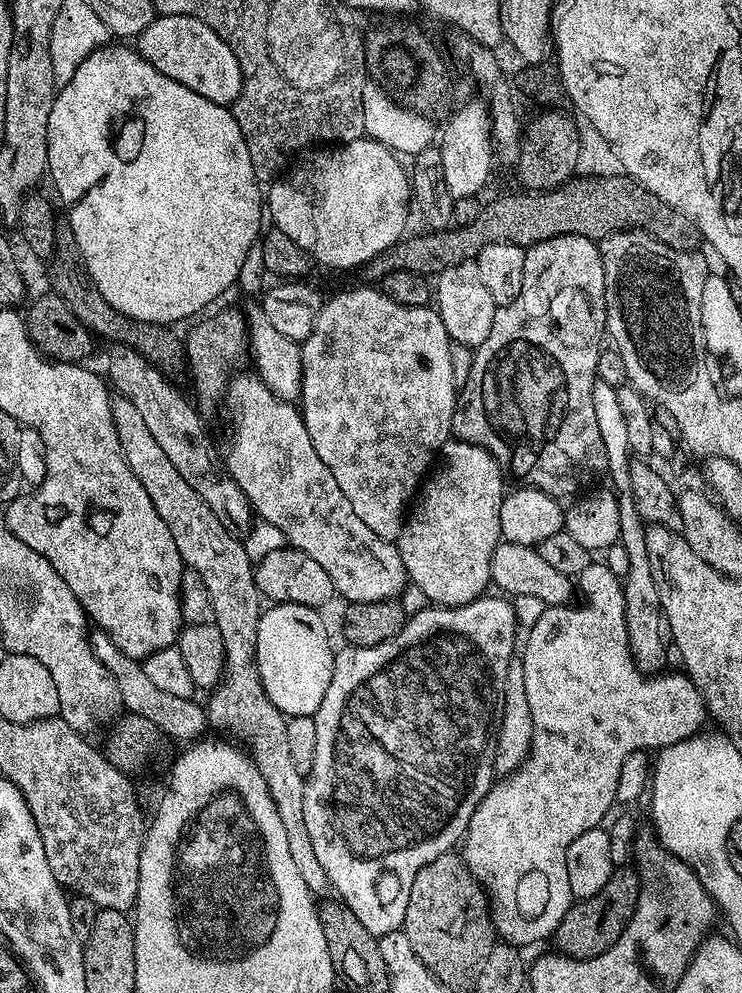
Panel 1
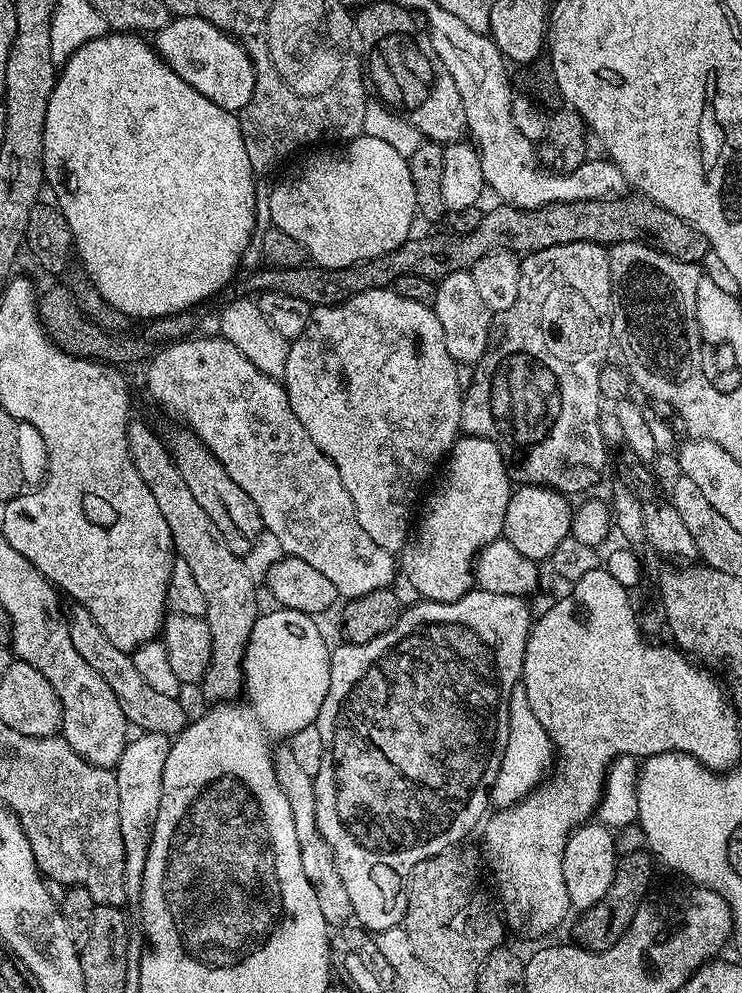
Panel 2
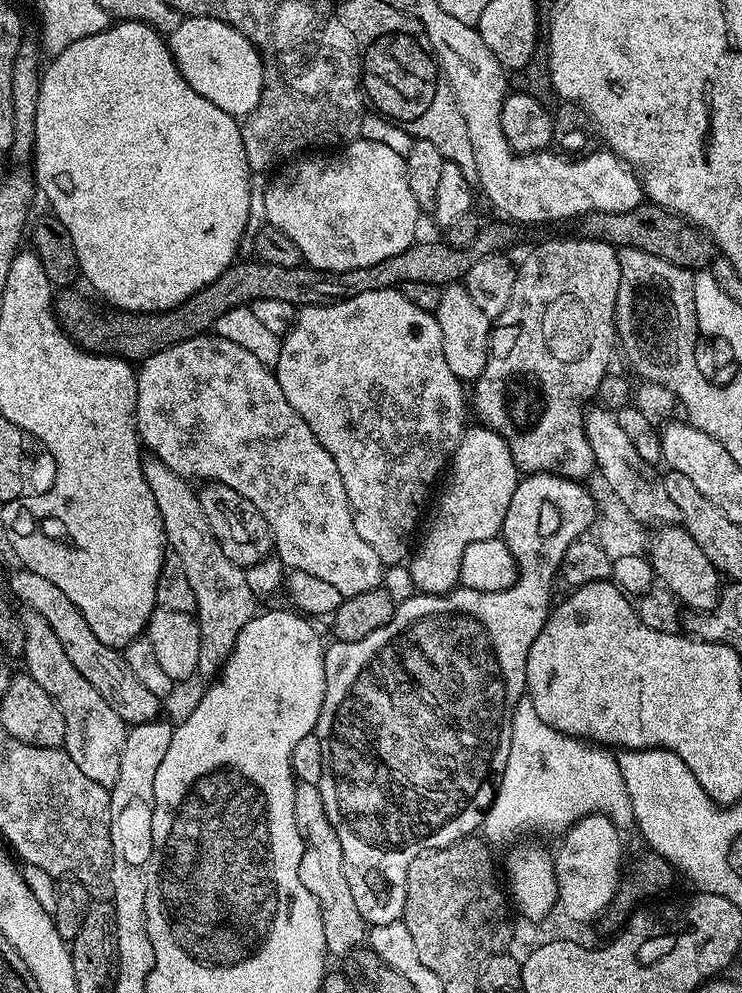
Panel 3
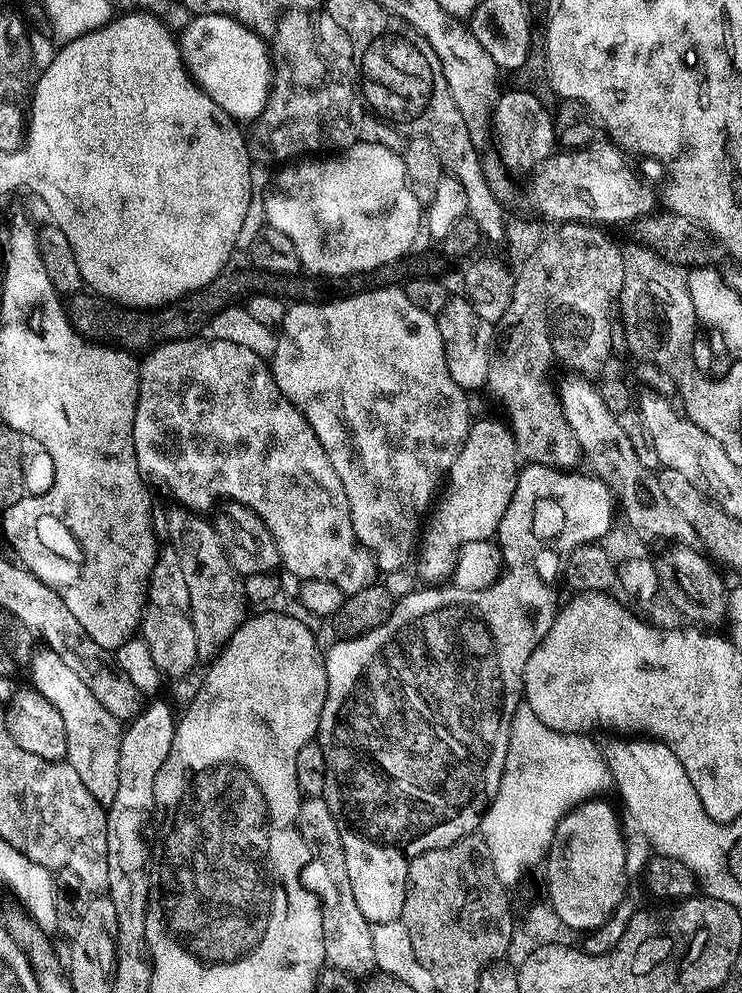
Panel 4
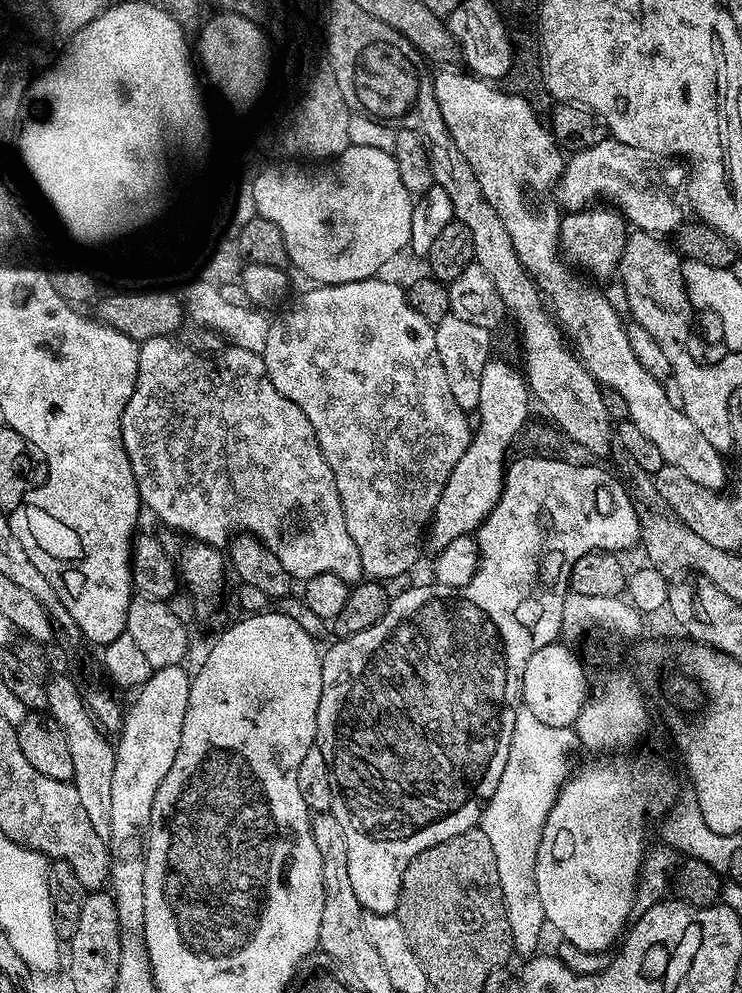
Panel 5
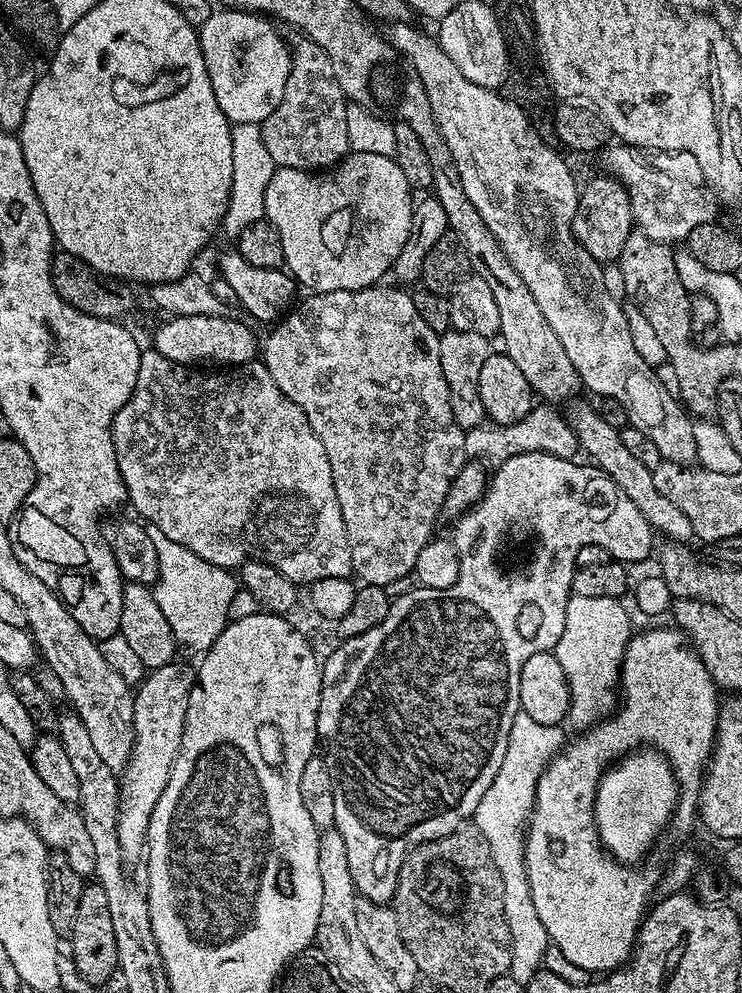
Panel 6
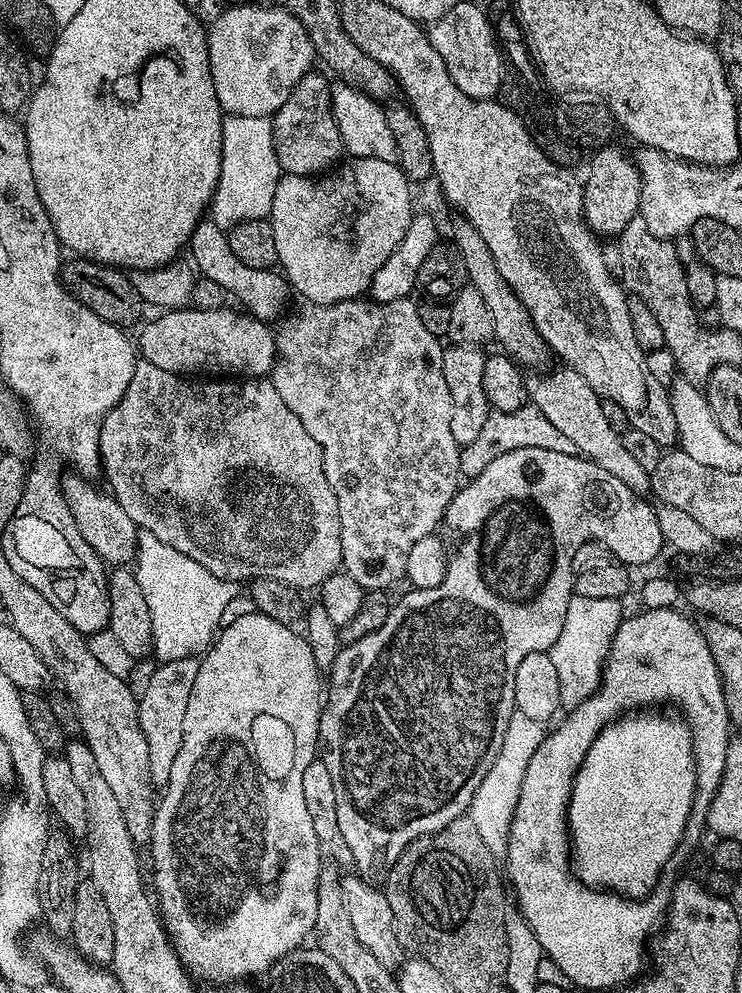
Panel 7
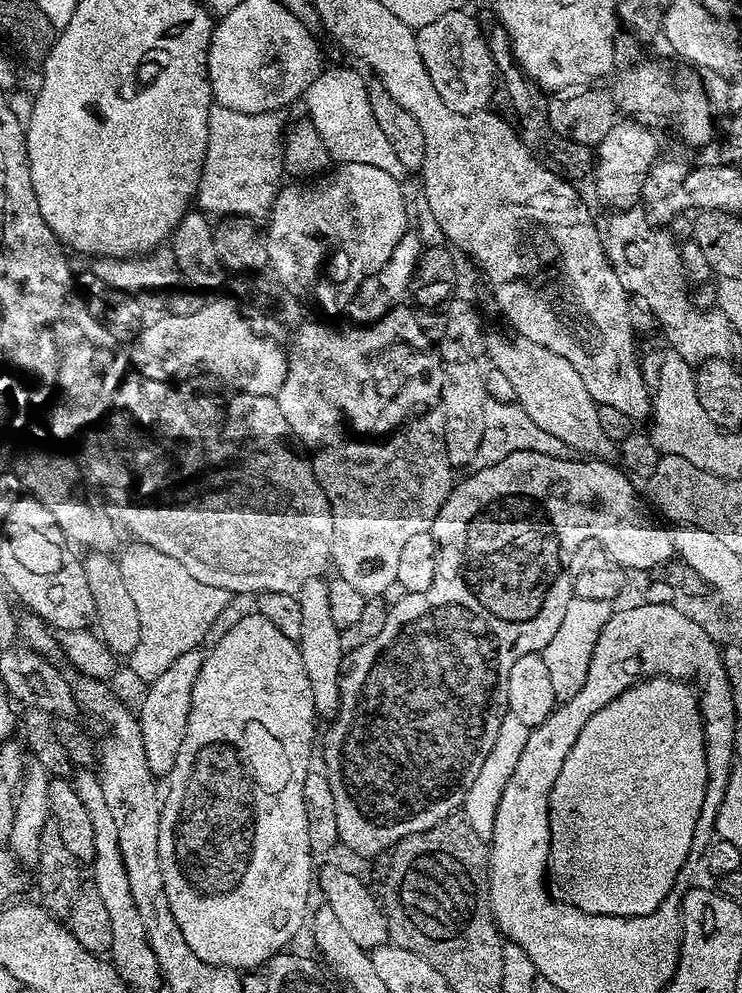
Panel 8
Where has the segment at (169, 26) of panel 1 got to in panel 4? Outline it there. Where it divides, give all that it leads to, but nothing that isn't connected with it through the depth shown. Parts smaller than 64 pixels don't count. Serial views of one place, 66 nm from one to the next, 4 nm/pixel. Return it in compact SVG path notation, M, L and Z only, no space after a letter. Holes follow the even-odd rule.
M206 14L193 16L178 36L180 56L195 82L227 116L237 122L251 122L262 114L268 101L268 92L272 89L272 58L268 45L256 32L240 24L232 16Z

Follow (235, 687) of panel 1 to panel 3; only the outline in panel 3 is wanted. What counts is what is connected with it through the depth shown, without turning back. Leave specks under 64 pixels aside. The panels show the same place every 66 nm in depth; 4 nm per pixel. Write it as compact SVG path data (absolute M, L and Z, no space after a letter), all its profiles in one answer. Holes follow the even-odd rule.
M155 458L144 460L144 477L146 486L150 486L150 494L154 494L154 502L158 502L158 514L162 518L167 547L182 558L187 581L196 595L194 615L200 623L196 671L201 677L215 677L231 656L242 626L246 626L246 622L257 615L258 597L252 593L250 586L246 586L244 569L226 558L222 546L214 538L202 514L200 497L188 485L191 483ZM297 783L294 790L294 822L298 826L298 834L304 843L304 853L300 863L300 877L314 894L322 914L322 934L326 934L328 952L346 954L353 948L363 945L366 940L366 925L362 914L358 914L358 905L354 903L354 894L350 894L350 882L346 882L346 870L342 858L342 846L334 828L326 818L325 807L322 806L320 789L314 784Z

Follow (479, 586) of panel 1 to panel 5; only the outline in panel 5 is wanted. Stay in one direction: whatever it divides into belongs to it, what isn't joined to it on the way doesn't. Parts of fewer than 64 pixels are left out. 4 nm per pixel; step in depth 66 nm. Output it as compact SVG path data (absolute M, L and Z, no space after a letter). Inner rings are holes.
M489 359L486 370L482 370L482 387L476 407L478 417L480 416L480 428L478 424L470 446L466 446L466 454L458 458L458 466L454 466L450 478L444 483L438 506L432 512L432 523L426 532L426 544L427 547L428 544L432 547L433 553L450 546L454 538L472 536L484 523L490 510L494 510L504 489L504 473L506 461L509 459L508 447L515 440L517 443L530 420L530 393L523 371L517 365L515 368L504 360L496 359Z

